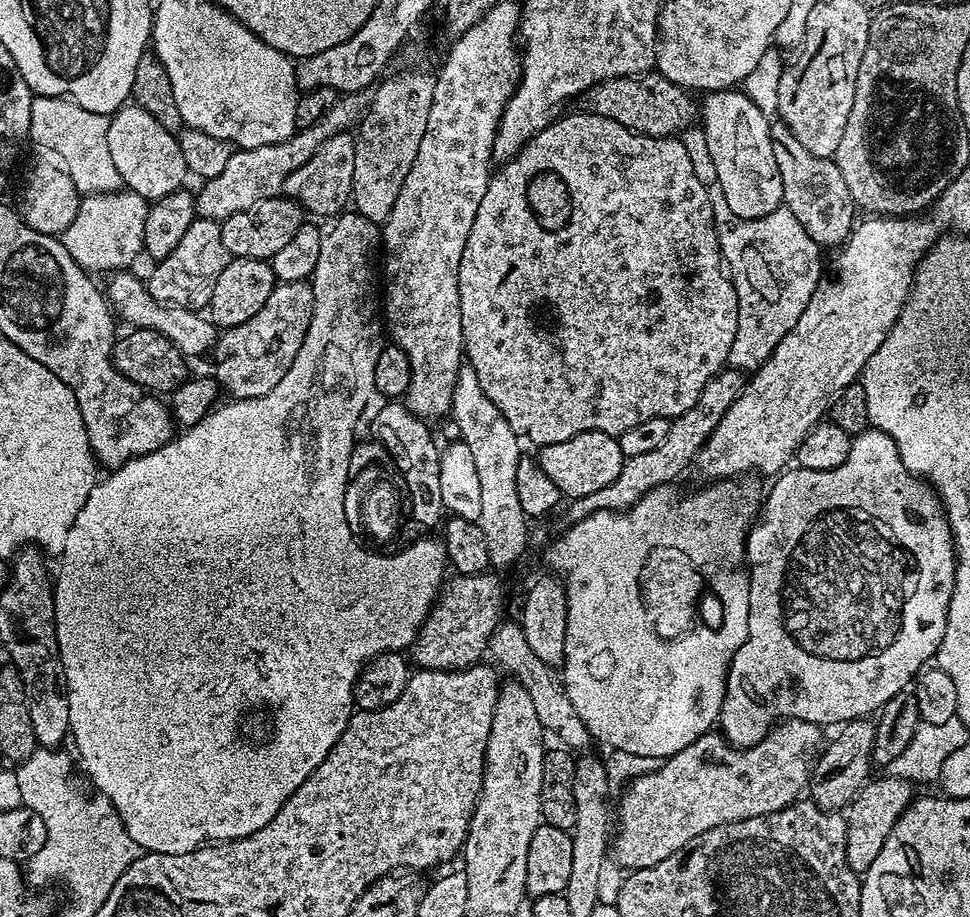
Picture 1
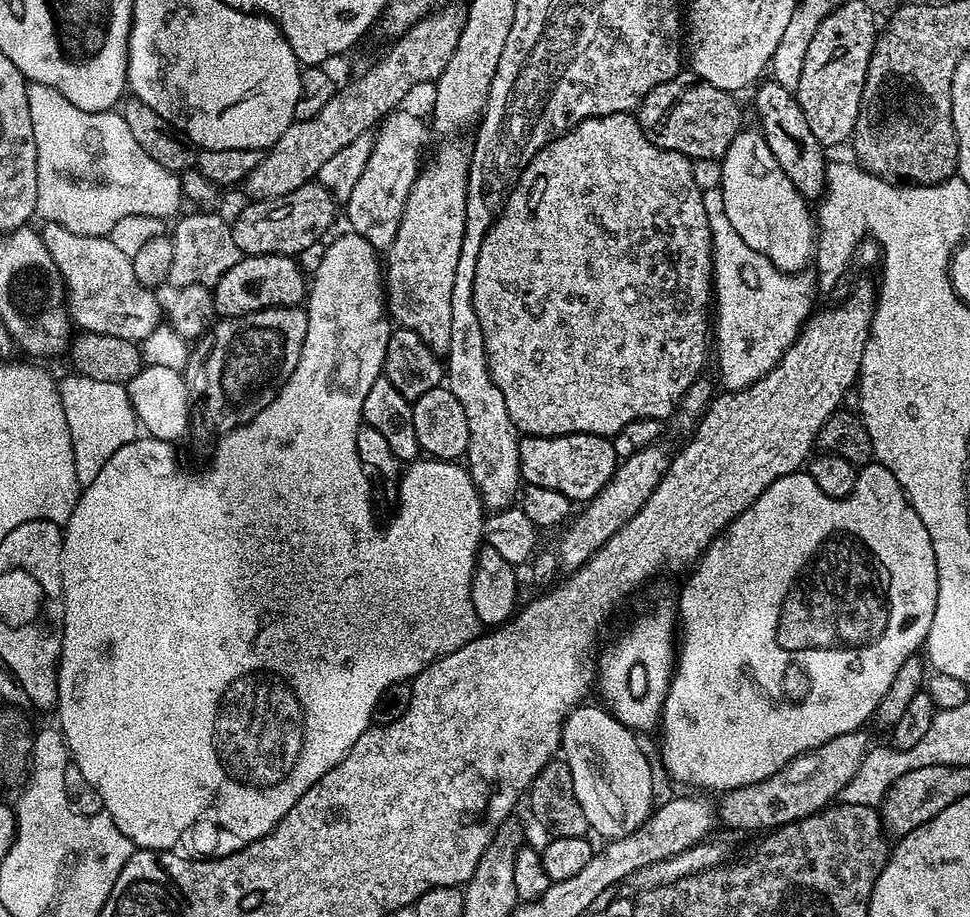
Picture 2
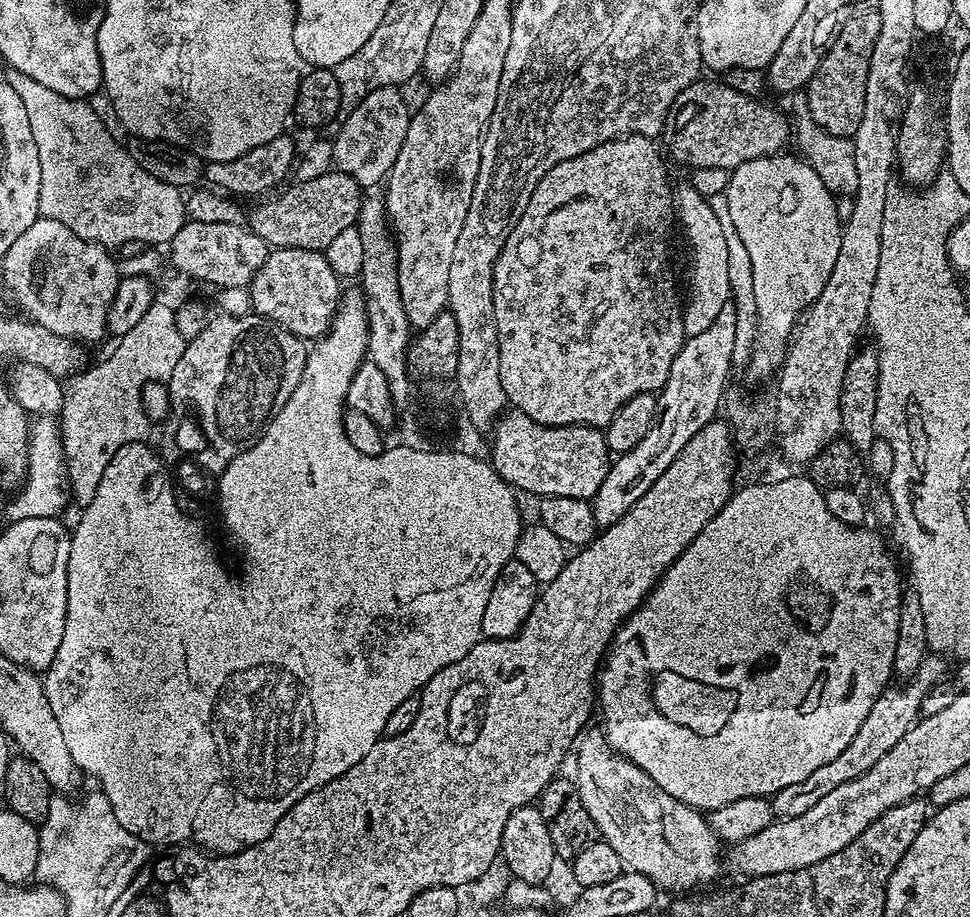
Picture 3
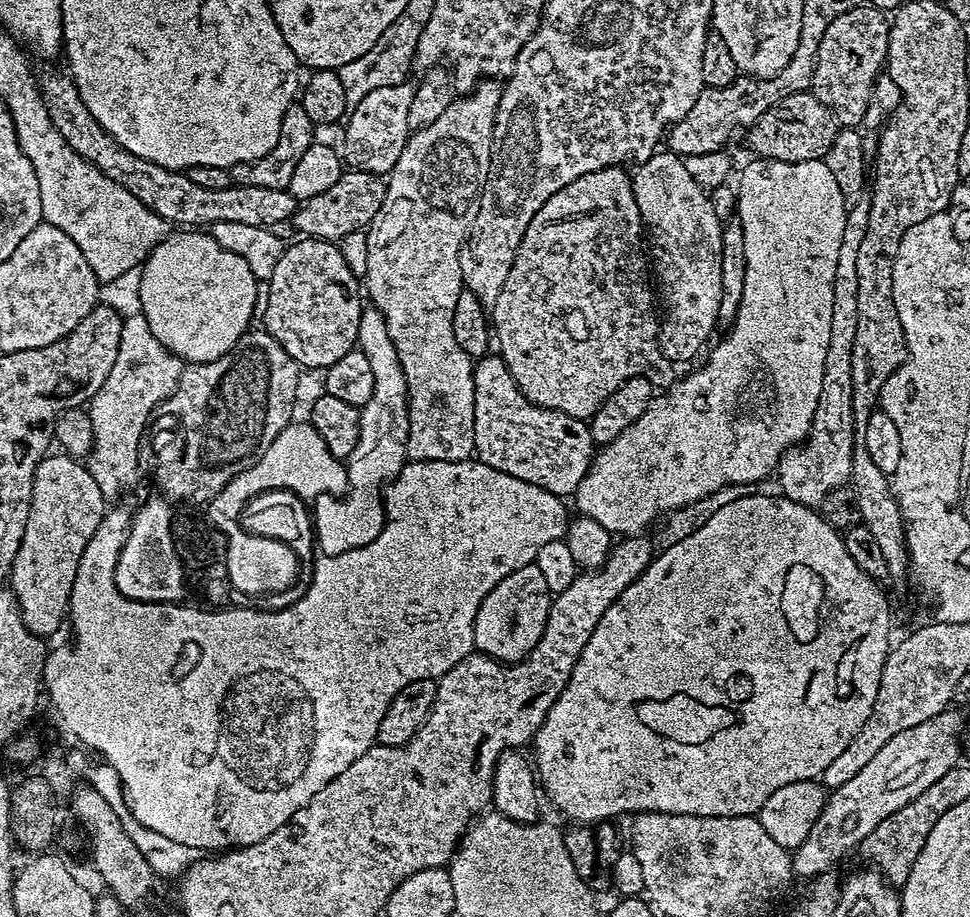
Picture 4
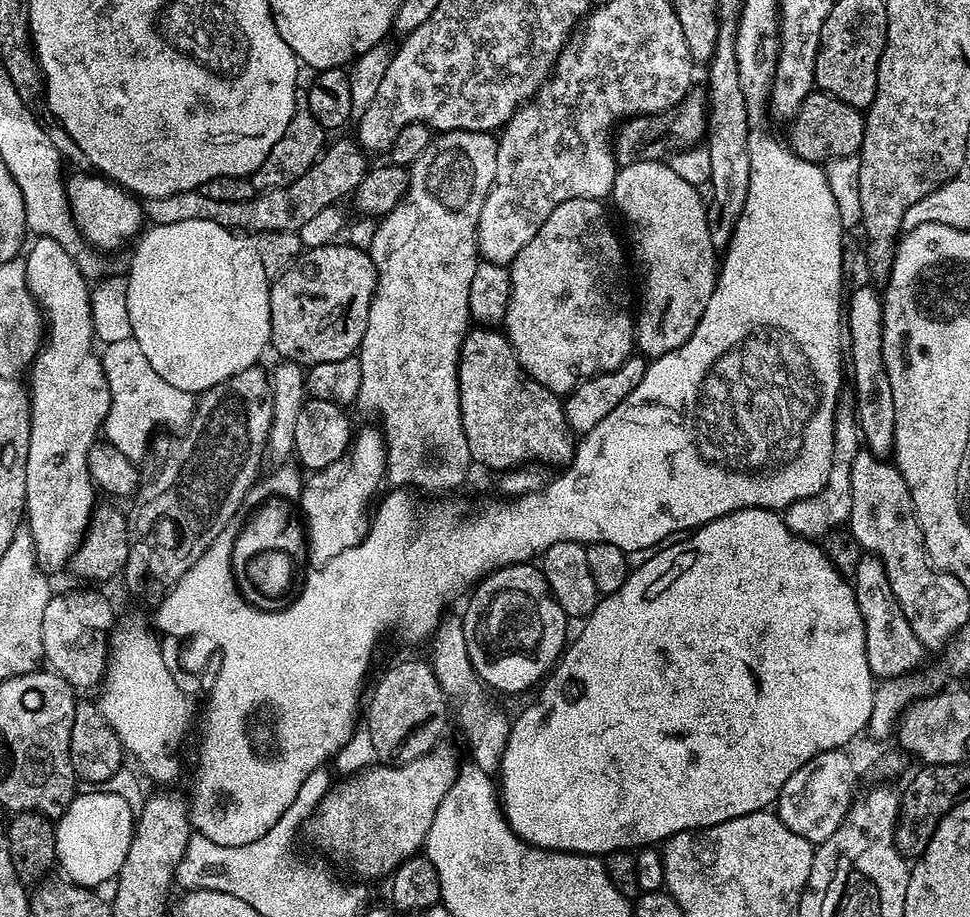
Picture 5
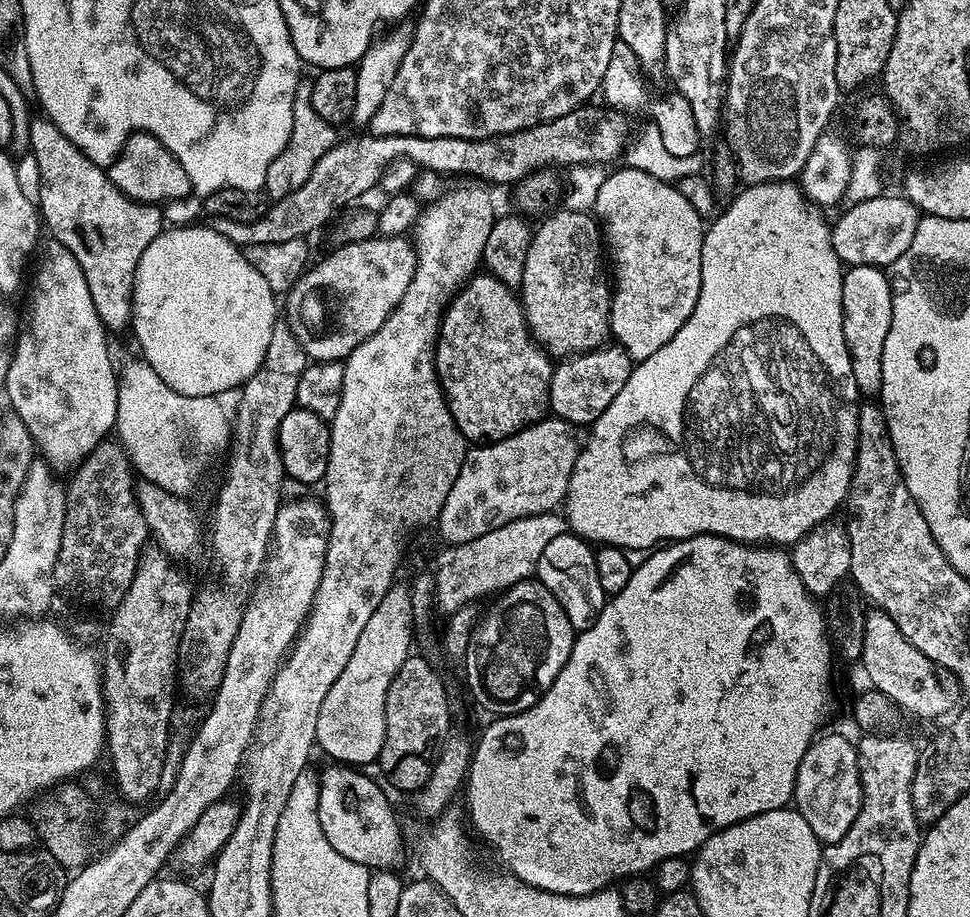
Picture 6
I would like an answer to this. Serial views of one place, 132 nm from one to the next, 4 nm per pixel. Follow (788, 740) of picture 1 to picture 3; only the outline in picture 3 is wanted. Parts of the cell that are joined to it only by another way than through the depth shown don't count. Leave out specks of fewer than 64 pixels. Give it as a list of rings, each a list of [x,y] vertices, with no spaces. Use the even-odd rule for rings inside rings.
[[[930,654],[921,662],[919,670],[907,682],[901,683],[904,684],[901,688],[885,688],[878,702],[870,706],[870,714],[866,714],[866,722],[862,722],[850,746],[846,746],[846,750],[842,750],[842,754],[838,754],[834,762],[826,762],[826,766],[814,770],[814,774],[809,774],[803,782],[794,782],[794,786],[778,790],[770,800],[773,813],[785,820],[798,818],[798,814],[806,814],[810,806],[815,806],[821,798],[826,798],[826,794],[830,794],[837,786],[846,786],[846,782],[854,782],[854,778],[866,774],[866,770],[870,770],[870,766],[874,766],[874,762],[878,762],[882,754],[890,754],[890,750],[898,746],[902,734],[906,734],[913,724],[921,719],[922,698],[926,698],[928,691],[945,679],[944,664],[940,660],[943,659],[939,655]]]

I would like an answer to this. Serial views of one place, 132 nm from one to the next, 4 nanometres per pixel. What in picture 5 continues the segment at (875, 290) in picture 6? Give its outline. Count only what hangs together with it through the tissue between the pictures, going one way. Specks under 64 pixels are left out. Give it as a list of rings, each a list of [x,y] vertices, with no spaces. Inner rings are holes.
[[[872,288],[851,289],[846,300],[846,360],[856,367],[856,421],[860,438],[875,456],[891,457],[894,452],[894,394],[882,358],[884,333],[884,301],[881,293]]]

